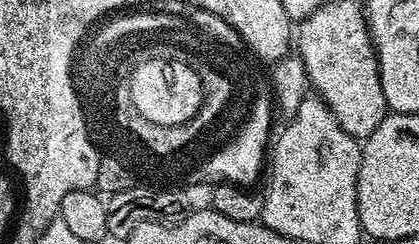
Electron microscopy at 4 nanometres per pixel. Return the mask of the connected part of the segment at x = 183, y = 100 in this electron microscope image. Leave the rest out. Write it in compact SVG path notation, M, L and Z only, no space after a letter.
M149 59L134 67L129 76L130 98L136 110L149 122L162 126L184 124L200 110L202 84L190 62L170 59Z

